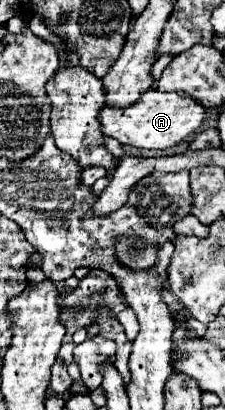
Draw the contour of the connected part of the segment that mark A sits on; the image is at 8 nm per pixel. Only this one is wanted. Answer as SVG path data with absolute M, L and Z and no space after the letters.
M148 89L134 105L126 109L104 107L100 117L102 133L114 137L122 145L134 145L140 149L168 149L202 127L206 119L206 107L198 105L198 101L192 97L184 97L182 93L160 93L158 89Z

